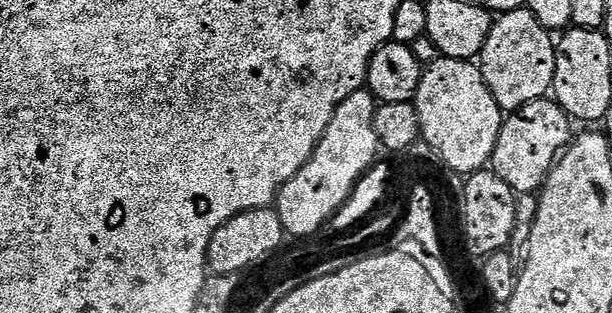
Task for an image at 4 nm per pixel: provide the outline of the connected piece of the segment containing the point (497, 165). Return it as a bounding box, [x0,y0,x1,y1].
[491,97,571,194]

